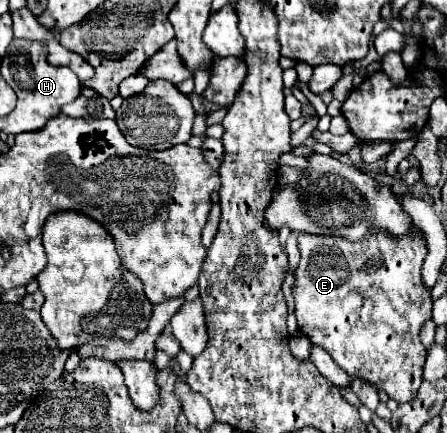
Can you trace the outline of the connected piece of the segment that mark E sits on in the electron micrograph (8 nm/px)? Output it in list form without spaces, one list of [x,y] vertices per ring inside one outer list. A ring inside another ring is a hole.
[[[377,231],[361,241],[345,241],[333,235],[299,235],[297,247],[301,261],[295,269],[293,297],[295,317],[299,331],[305,333],[315,345],[329,351],[333,361],[353,377],[373,383],[377,389],[387,391],[397,403],[407,403],[417,397],[417,389],[423,377],[423,365],[427,351],[419,341],[419,329],[431,319],[431,289],[423,285],[421,265],[427,255],[425,237],[421,231],[413,231],[405,237],[393,237],[391,233]]]

